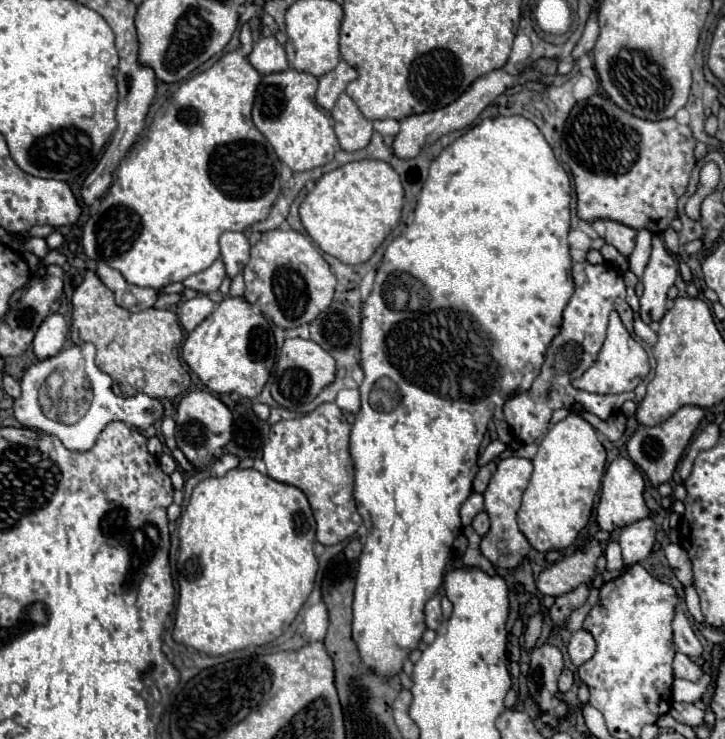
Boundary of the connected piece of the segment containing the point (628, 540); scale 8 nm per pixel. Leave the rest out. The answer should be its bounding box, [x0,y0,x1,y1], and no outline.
[619,518,657,566]

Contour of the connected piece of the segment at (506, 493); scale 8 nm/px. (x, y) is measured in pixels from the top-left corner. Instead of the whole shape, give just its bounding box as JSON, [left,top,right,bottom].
[479,456,533,568]

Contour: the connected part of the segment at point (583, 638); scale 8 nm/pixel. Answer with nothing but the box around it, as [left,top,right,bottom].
[567,628,595,666]

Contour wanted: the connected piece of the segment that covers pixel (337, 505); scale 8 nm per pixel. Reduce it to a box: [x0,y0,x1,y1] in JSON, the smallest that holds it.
[263,402,361,546]

